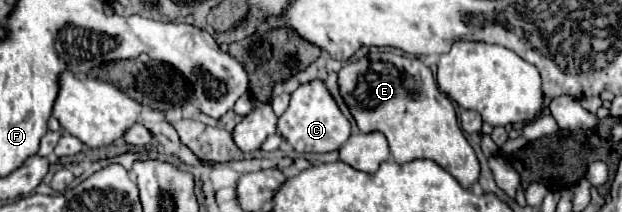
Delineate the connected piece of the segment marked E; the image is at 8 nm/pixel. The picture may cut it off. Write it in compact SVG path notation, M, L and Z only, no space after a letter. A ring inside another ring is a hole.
M369 52L341 68L339 90L361 132L385 134L397 164L429 158L447 170L463 188L471 188L479 180L481 166L457 124L455 108L419 58L405 58L393 52Z

